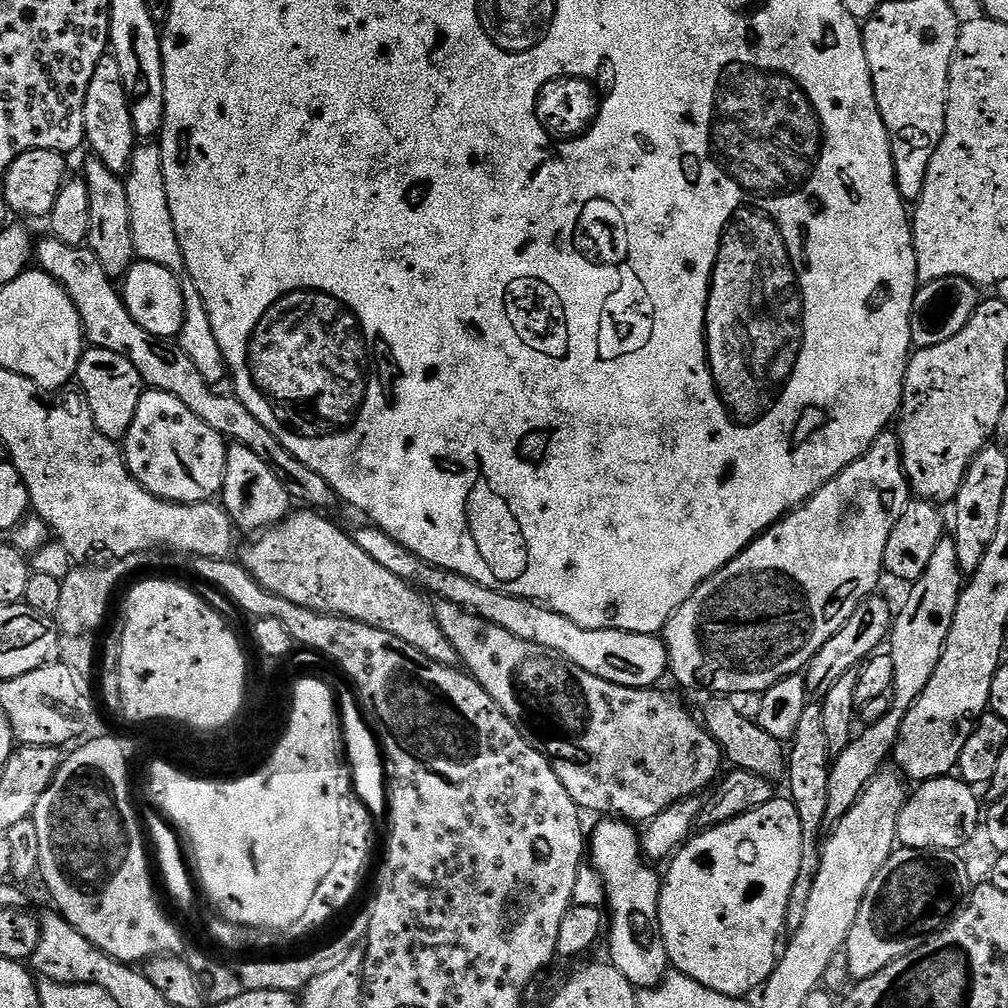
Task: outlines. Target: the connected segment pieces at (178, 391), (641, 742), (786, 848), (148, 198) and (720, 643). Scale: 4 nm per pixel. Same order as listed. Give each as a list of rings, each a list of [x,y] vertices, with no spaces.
[[[47,239],[35,245],[35,263],[39,271],[50,274],[64,287],[66,294],[70,294],[74,306],[78,306],[84,335],[91,347],[122,354],[122,358],[126,358],[126,362],[131,362],[134,370],[138,370],[149,389],[157,388],[166,394],[174,394],[174,398],[178,398],[178,402],[185,406],[190,406],[190,410],[194,410],[194,414],[198,414],[198,418],[202,418],[206,426],[218,430],[225,441],[246,446],[246,450],[250,450],[257,458],[262,458],[262,462],[266,462],[266,466],[270,466],[270,470],[278,474],[278,482],[286,486],[293,501],[300,503],[301,500],[304,503],[301,505],[312,510],[328,510],[324,508],[338,504],[336,491],[330,486],[330,482],[310,470],[310,466],[298,462],[294,454],[287,452],[282,442],[278,442],[278,438],[274,438],[274,434],[270,434],[270,430],[266,430],[266,426],[262,426],[262,422],[258,422],[235,395],[223,396],[220,390],[207,384],[202,374],[198,374],[194,362],[186,358],[179,343],[151,336],[149,332],[142,330],[142,326],[138,326],[138,322],[134,322],[134,318],[130,318],[130,310],[126,310],[123,295],[118,291],[117,285],[116,288],[112,285],[115,284],[113,277],[102,270],[102,262],[98,262],[91,248],[66,246],[66,242],[61,240]]]
[[[440,602],[435,605],[435,609],[438,626],[444,637],[450,642],[450,646],[454,646],[457,661],[463,665],[469,676],[476,679],[482,686],[482,690],[486,690],[486,694],[490,694],[490,698],[494,698],[494,702],[500,707],[502,714],[506,714],[506,718],[510,718],[510,722],[514,722],[514,726],[522,734],[522,738],[526,738],[526,742],[530,742],[530,746],[534,746],[534,750],[538,750],[552,762],[554,774],[558,774],[558,779],[561,780],[562,786],[566,786],[570,798],[574,798],[576,805],[585,813],[604,812],[600,814],[607,814],[609,817],[619,818],[625,822],[637,822],[636,820],[647,822],[678,802],[699,797],[701,795],[699,792],[703,788],[710,787],[709,789],[711,789],[717,783],[718,777],[721,775],[720,764],[725,763],[724,753],[720,751],[720,744],[697,717],[696,720],[692,717],[691,710],[678,697],[667,696],[666,693],[660,692],[661,690],[656,688],[631,688],[630,686],[618,686],[614,682],[606,682],[606,678],[598,678],[594,674],[582,670],[582,666],[570,662],[562,654],[558,654],[554,650],[546,650],[546,646],[538,646],[534,642],[522,642],[522,638],[514,638],[514,634],[510,634],[510,630],[502,630],[502,626],[494,626],[494,622],[486,622],[486,618],[478,618],[478,614],[468,612],[462,606]]]
[[[773,798],[770,802],[760,804],[757,808],[750,809],[746,814],[734,818],[725,824],[715,824],[712,828],[705,828],[699,834],[693,835],[671,857],[667,865],[668,873],[663,873],[660,885],[660,933],[664,939],[664,945],[668,951],[668,959],[675,971],[694,978],[702,986],[714,990],[718,994],[747,997],[747,992],[755,993],[763,989],[764,983],[770,978],[772,971],[776,969],[778,948],[776,943],[780,940],[780,931],[783,933],[788,919],[788,903],[790,902],[790,890],[794,890],[794,882],[798,878],[798,870],[802,866],[802,826],[798,823],[798,810],[794,810],[791,799]]]
[[[137,143],[124,185],[126,199],[130,202],[130,234],[134,234],[137,257],[146,262],[158,262],[158,266],[166,266],[166,270],[171,272],[183,273],[184,259],[178,246],[178,234],[174,234],[174,218],[170,218],[170,202],[166,198],[166,178],[162,178],[159,143]]]
[[[885,430],[875,442],[862,454],[862,458],[855,460],[846,470],[842,470],[826,486],[822,486],[812,497],[793,512],[788,513],[774,525],[762,533],[752,545],[738,558],[734,558],[722,570],[718,570],[706,582],[686,598],[686,602],[668,620],[668,624],[663,630],[662,639],[668,647],[668,666],[671,679],[676,679],[684,688],[705,688],[708,694],[732,694],[728,692],[756,692],[763,694],[767,688],[774,686],[782,678],[795,676],[803,673],[808,664],[838,634],[838,630],[854,614],[854,610],[860,605],[867,596],[873,595],[877,591],[876,583],[884,572],[884,555],[886,554],[886,542],[890,542],[890,534],[902,518],[902,510],[907,506],[910,499],[910,489],[908,479],[904,477],[904,463],[902,462],[902,450],[900,449],[900,437],[895,431]]]

